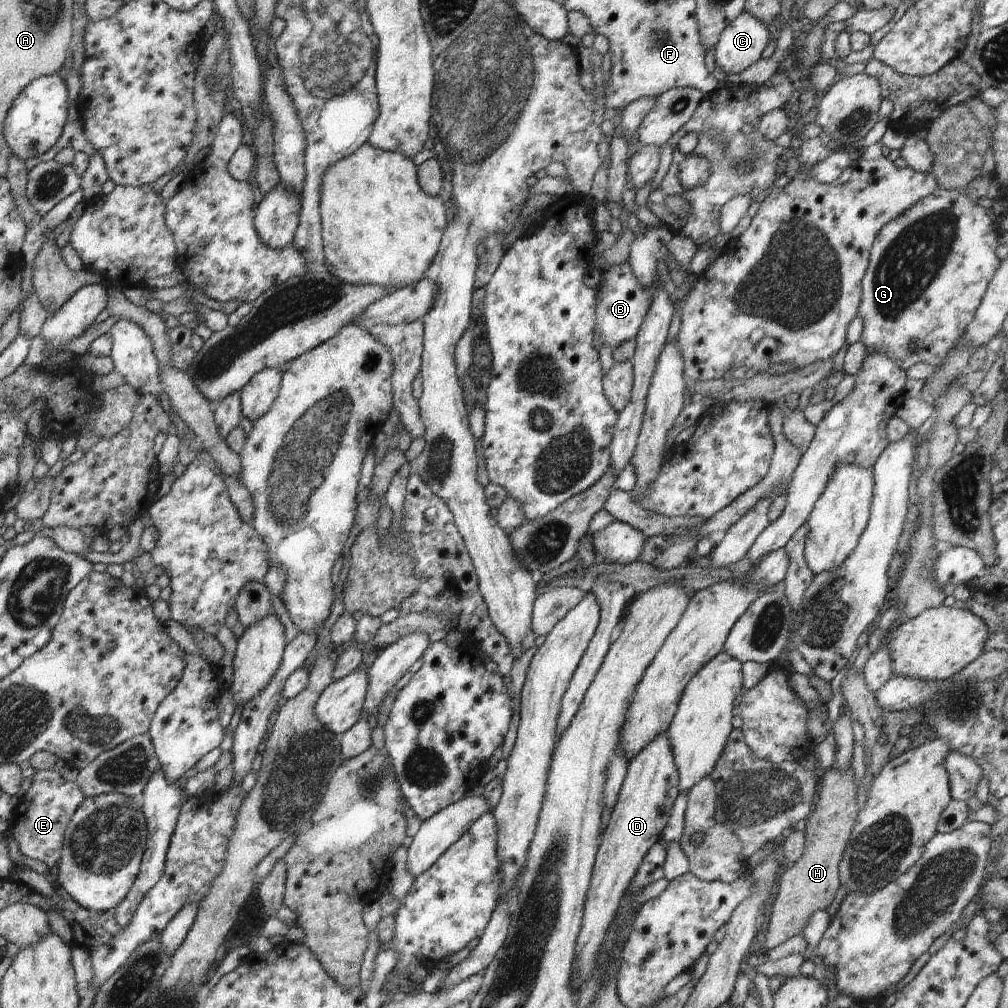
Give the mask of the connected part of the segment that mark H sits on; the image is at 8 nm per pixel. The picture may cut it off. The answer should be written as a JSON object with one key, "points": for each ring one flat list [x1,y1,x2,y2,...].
{"points":[[828,769,814,801,813,810,806,818,805,845,802,856,789,865,780,876,778,894,772,904,772,914,766,932,765,948,768,952,776,945,798,936,808,926,810,917,816,910,826,910,840,885,839,864,851,837,854,823,861,809,856,801,856,786,853,770,837,771]]}

